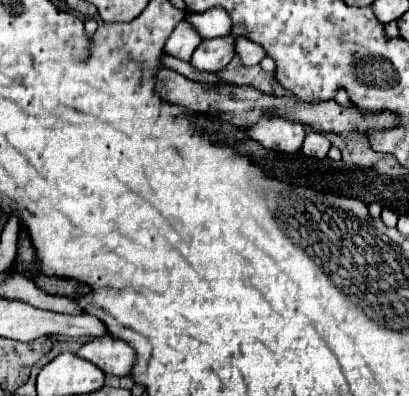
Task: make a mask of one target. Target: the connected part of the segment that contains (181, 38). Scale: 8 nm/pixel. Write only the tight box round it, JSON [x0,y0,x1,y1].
[166,21,202,61]

